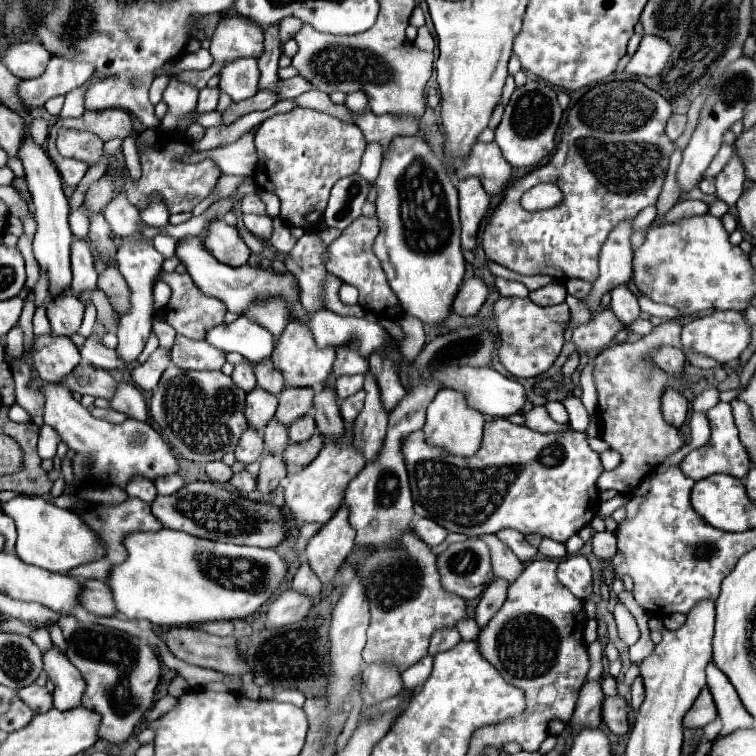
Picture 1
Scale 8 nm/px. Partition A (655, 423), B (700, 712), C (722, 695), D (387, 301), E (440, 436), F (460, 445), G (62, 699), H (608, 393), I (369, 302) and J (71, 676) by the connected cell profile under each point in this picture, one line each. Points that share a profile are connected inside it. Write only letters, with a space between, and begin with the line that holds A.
A H
B
C
D I
E F
G J

